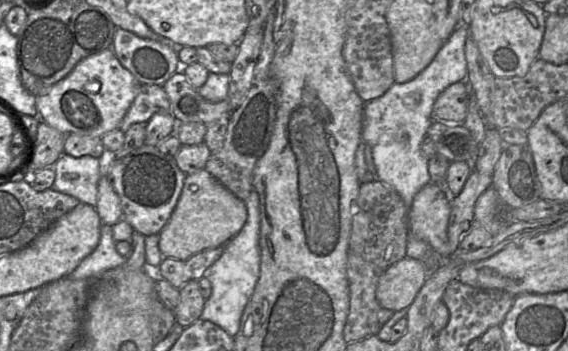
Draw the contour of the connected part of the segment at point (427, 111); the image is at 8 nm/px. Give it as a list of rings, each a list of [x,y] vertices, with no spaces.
[[[460,23],[419,74],[407,82],[394,82],[380,97],[364,102],[361,138],[371,146],[377,178],[391,186],[407,208],[415,194],[431,182],[428,159],[421,153],[420,144],[433,121],[433,104],[438,95],[449,85],[466,81],[465,42],[469,35],[468,26]]]

